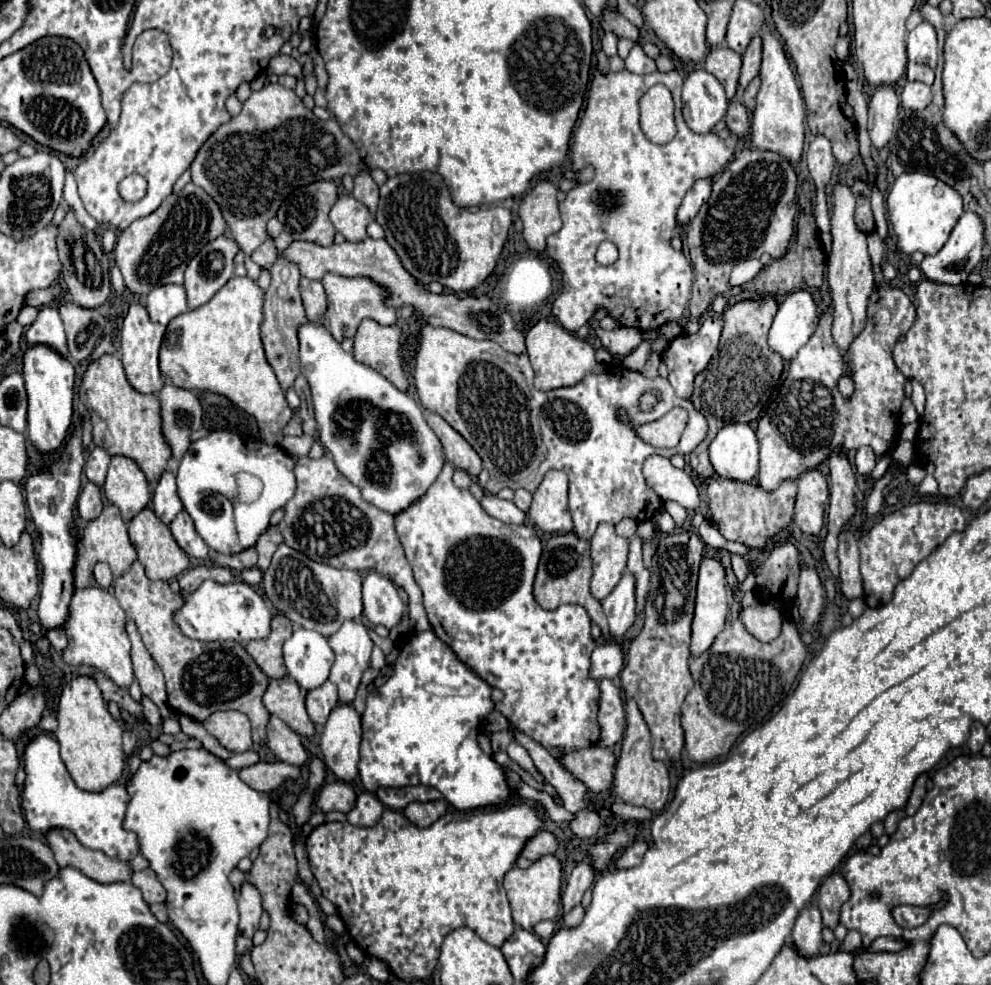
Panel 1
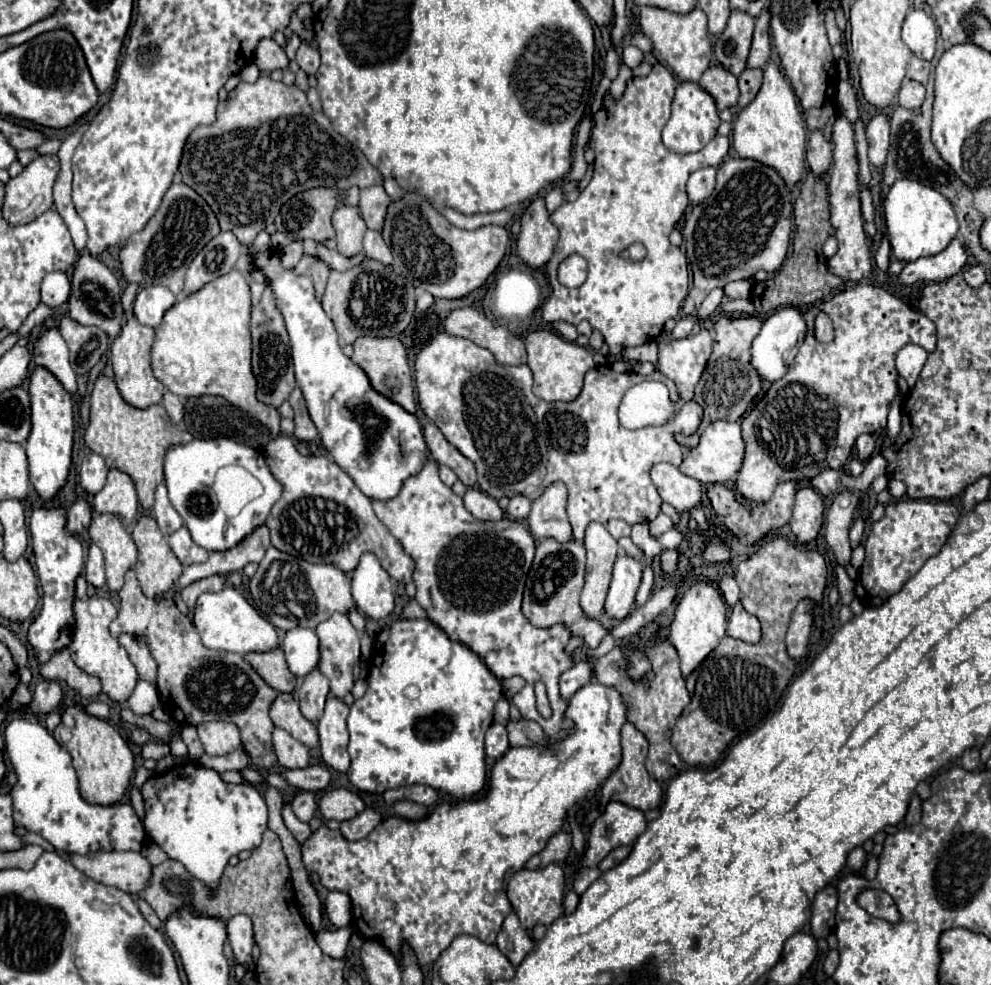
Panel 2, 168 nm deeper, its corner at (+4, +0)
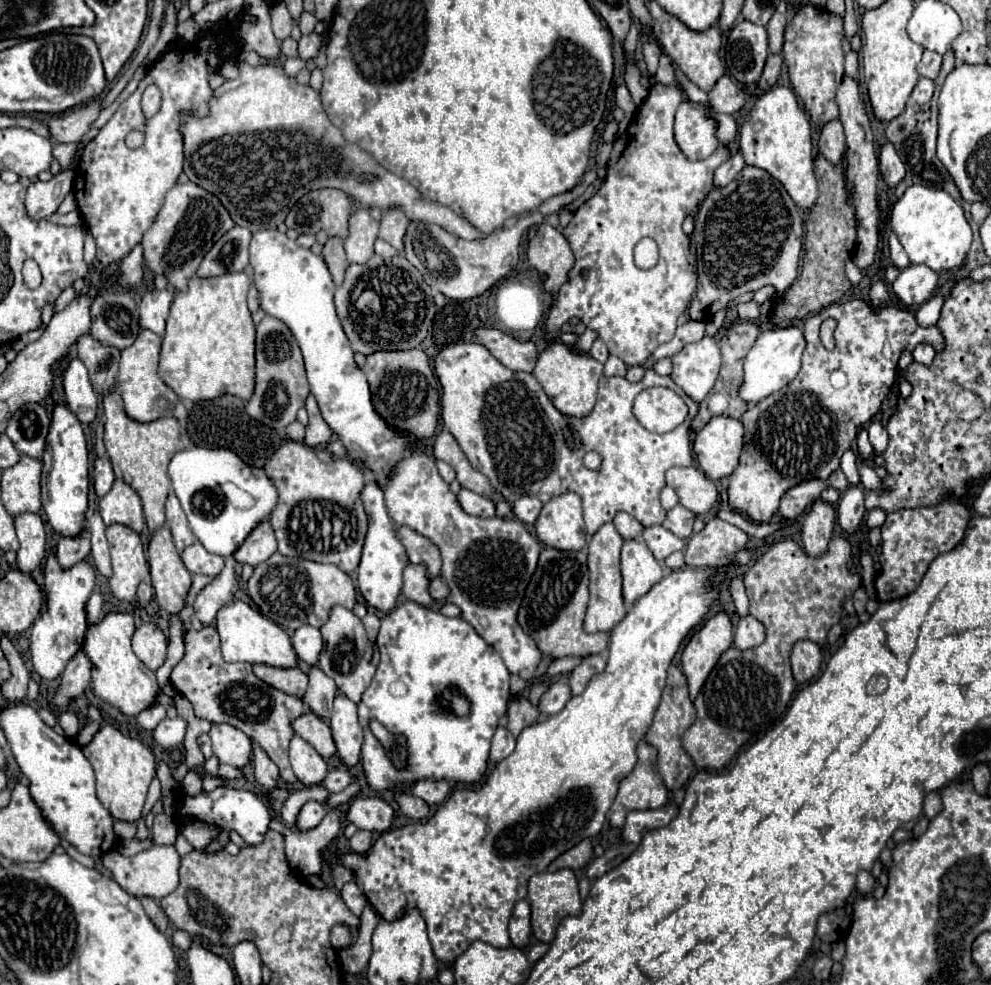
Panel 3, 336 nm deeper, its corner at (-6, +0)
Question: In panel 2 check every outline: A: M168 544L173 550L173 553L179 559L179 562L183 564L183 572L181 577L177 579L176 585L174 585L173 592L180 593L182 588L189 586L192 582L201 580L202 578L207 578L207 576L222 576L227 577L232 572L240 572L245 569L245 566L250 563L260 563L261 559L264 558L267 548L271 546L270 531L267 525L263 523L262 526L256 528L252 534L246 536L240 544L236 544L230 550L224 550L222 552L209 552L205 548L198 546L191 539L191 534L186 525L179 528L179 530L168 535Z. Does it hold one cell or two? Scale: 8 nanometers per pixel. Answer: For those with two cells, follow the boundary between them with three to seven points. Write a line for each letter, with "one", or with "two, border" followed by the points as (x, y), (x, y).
A: two, border (210, 552), (205, 561), (183, 566)

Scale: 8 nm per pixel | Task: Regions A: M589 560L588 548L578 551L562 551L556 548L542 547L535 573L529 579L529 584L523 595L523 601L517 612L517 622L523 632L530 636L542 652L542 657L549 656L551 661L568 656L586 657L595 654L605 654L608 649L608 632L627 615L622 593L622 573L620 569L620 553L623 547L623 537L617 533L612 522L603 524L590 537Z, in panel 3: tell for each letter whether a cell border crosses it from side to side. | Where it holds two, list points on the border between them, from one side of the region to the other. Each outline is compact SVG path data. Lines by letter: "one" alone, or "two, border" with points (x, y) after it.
A: two, border (587, 560), (589, 597), (582, 627), (587, 632), (605, 631), (607, 633)

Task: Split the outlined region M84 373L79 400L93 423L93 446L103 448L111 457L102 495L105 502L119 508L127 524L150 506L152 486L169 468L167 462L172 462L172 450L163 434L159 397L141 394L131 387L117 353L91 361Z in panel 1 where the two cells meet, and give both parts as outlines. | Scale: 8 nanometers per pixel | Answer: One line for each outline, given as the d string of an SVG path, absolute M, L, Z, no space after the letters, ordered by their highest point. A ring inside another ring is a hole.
M108 353L99 360L97 359L97 361L91 361L84 373L83 382L79 390L79 400L83 410L85 404L85 408L87 408L85 412L90 415L91 423L93 423L93 446L103 448L109 454L109 457L125 456L125 458L131 458L141 468L141 471L145 474L145 479L152 487L169 468L167 462L172 462L172 450L163 434L161 406L158 395L144 395L131 387L117 353Z
M125 456L111 457L102 495L105 502L119 508L123 522L131 522L139 512L150 506L152 491L136 462Z

